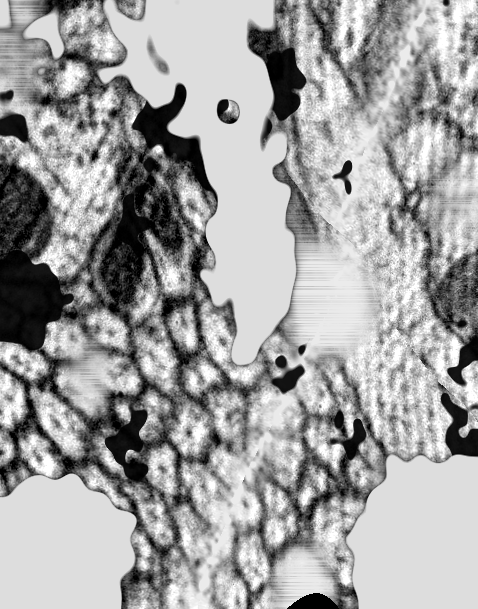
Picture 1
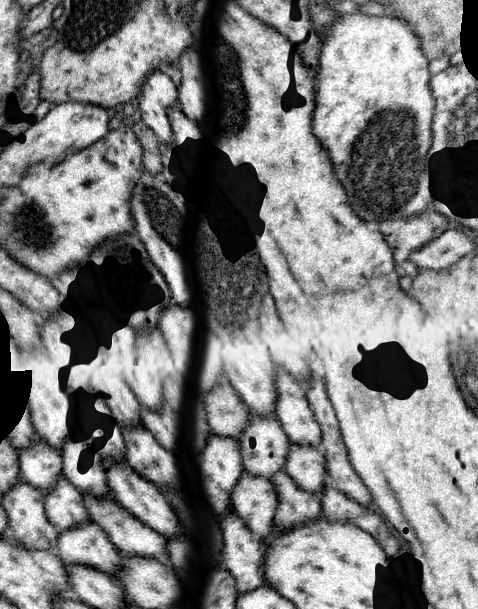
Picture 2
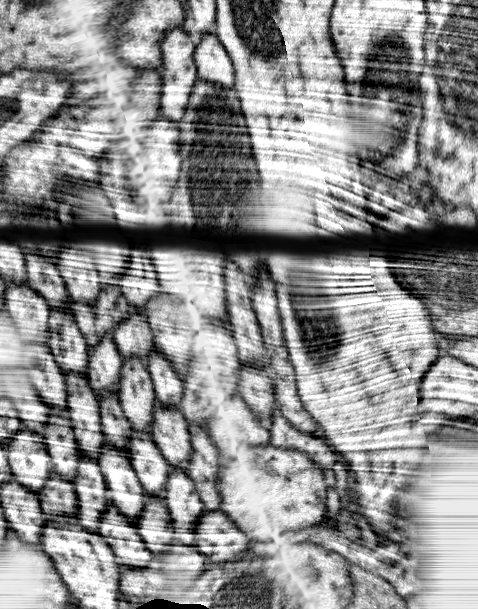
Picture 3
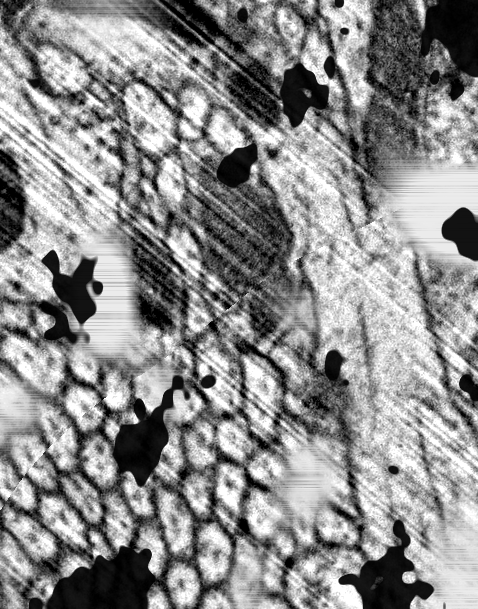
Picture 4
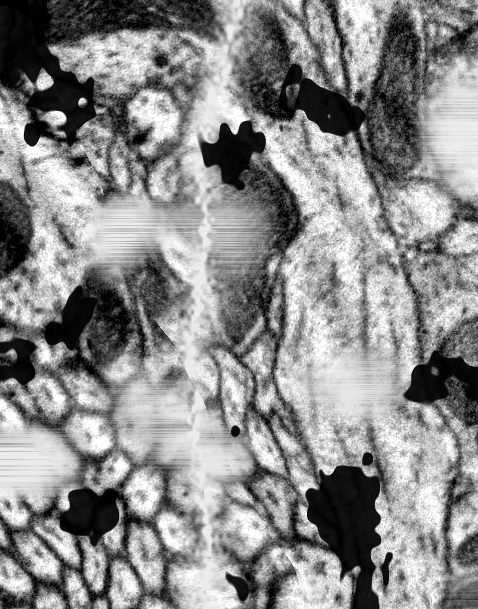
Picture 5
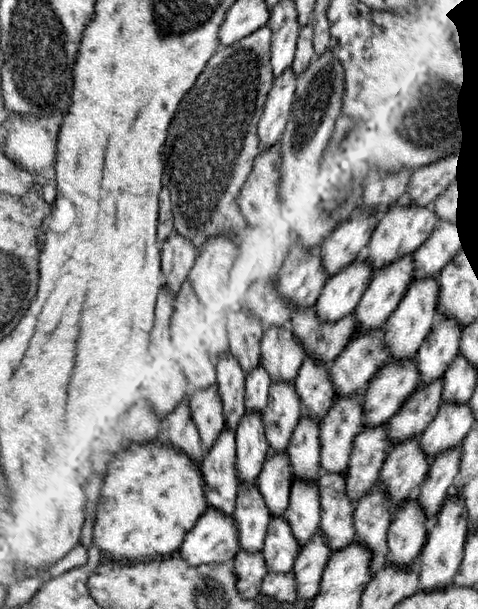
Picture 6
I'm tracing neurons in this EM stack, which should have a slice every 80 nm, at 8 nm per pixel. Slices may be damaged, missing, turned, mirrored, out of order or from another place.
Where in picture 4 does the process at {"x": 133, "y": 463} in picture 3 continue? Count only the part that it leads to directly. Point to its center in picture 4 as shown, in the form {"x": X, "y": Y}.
{"x": 181, "y": 581}

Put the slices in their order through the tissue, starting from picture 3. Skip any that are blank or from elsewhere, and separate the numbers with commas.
3, 2, 6, 1, 5, 4

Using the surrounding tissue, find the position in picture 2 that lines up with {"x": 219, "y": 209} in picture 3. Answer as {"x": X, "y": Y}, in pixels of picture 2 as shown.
{"x": 211, "y": 249}

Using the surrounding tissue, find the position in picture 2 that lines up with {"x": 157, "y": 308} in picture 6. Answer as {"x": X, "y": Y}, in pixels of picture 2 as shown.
{"x": 333, "y": 413}

